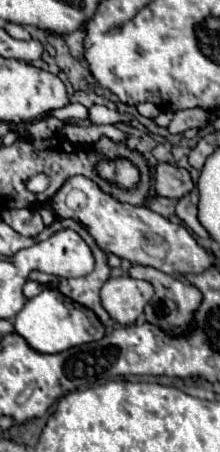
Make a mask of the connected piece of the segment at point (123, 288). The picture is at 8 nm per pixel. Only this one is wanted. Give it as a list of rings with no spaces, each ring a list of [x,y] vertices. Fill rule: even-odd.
[[[130,276],[110,278],[104,288],[100,288],[102,306],[118,324],[134,324],[152,294],[154,288],[150,282],[134,280]]]

